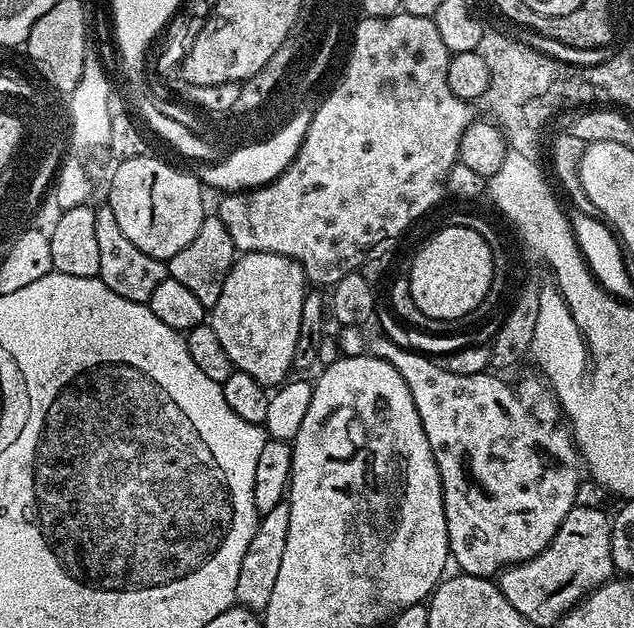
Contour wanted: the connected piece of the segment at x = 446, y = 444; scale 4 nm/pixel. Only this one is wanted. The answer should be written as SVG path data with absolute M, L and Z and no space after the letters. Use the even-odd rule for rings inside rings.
M382 334L376 335L371 342L369 339L368 350L375 358L388 360L392 364L392 368L396 368L396 372L400 372L400 376L404 376L404 380L408 384L408 392L412 392L412 400L416 404L416 412L420 416L420 424L424 428L424 436L428 436L428 444L432 448L432 456L436 460L438 475L442 481L443 508L447 520L448 544L450 545L449 557L452 559L453 565L458 565L457 569L461 573L493 579L507 566L519 566L521 562L527 562L535 558L536 555L542 554L544 548L548 548L552 536L556 536L564 516L568 516L568 512L579 501L578 489L582 486L582 474L584 478L582 453L578 451L578 446L574 443L574 435L563 415L562 405L558 403L558 397L555 396L549 385L538 376L522 378L518 382L518 387L514 387L509 386L502 379L505 377L494 372L473 374L472 376L453 374L452 371L446 369L445 365L438 363L437 366L434 363L437 361L433 357L411 350L402 344L397 346L392 339L385 338Z

